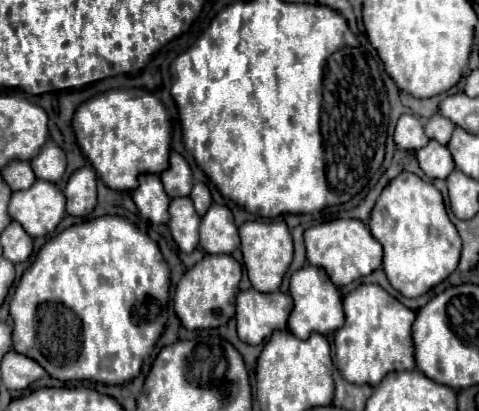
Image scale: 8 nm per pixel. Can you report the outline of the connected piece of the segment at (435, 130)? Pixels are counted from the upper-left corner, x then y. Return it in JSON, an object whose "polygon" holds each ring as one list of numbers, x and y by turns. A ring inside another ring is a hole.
{"polygon":[[441,114,429,118,427,124,425,124,425,134,427,134,431,140,437,140,437,142,443,144,443,146,449,142,453,130,455,130,455,126,453,126,447,118,443,118]]}

